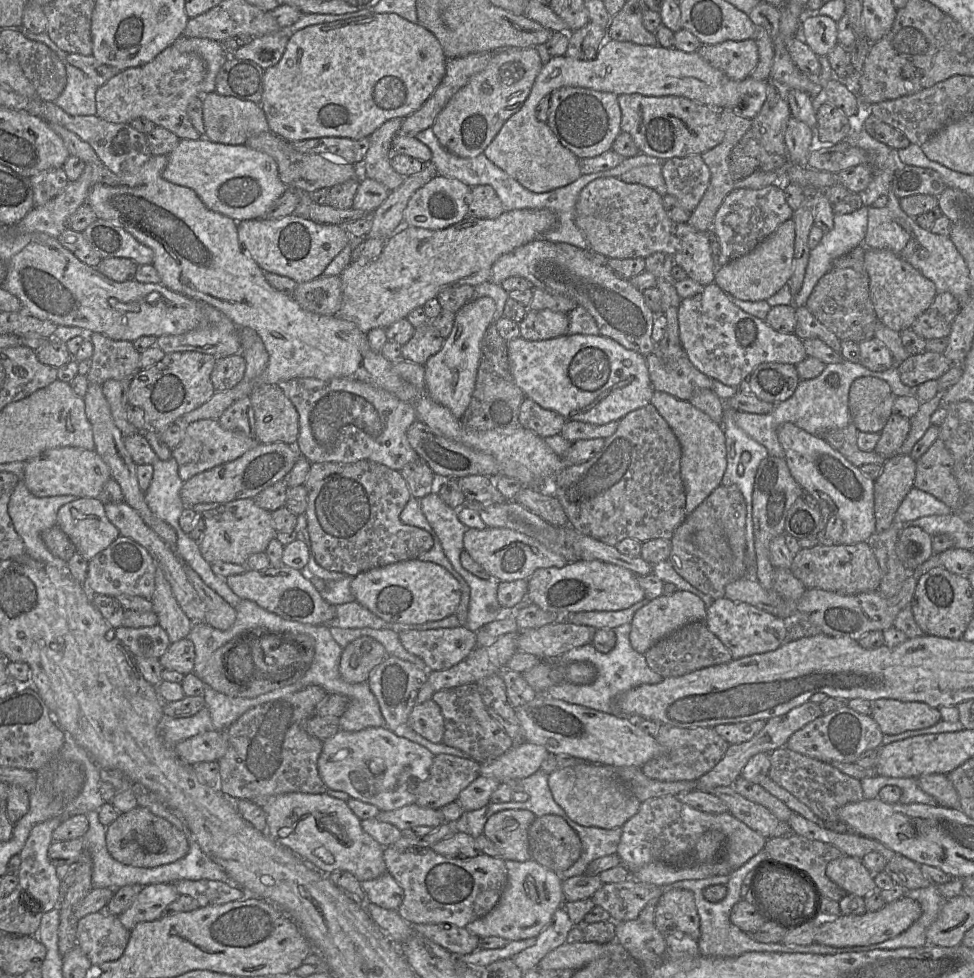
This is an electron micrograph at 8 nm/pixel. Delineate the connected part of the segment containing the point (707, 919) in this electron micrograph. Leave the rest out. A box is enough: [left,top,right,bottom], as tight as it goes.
[669,850,820,957]

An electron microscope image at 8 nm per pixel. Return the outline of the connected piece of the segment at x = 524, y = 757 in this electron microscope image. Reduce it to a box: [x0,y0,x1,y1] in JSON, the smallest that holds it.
[480,742,549,783]

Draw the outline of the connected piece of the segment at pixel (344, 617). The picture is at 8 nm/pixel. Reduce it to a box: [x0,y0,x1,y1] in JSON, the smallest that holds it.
[327,601,393,629]

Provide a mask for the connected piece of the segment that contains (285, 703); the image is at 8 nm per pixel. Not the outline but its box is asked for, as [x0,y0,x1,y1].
[218,685,328,807]

